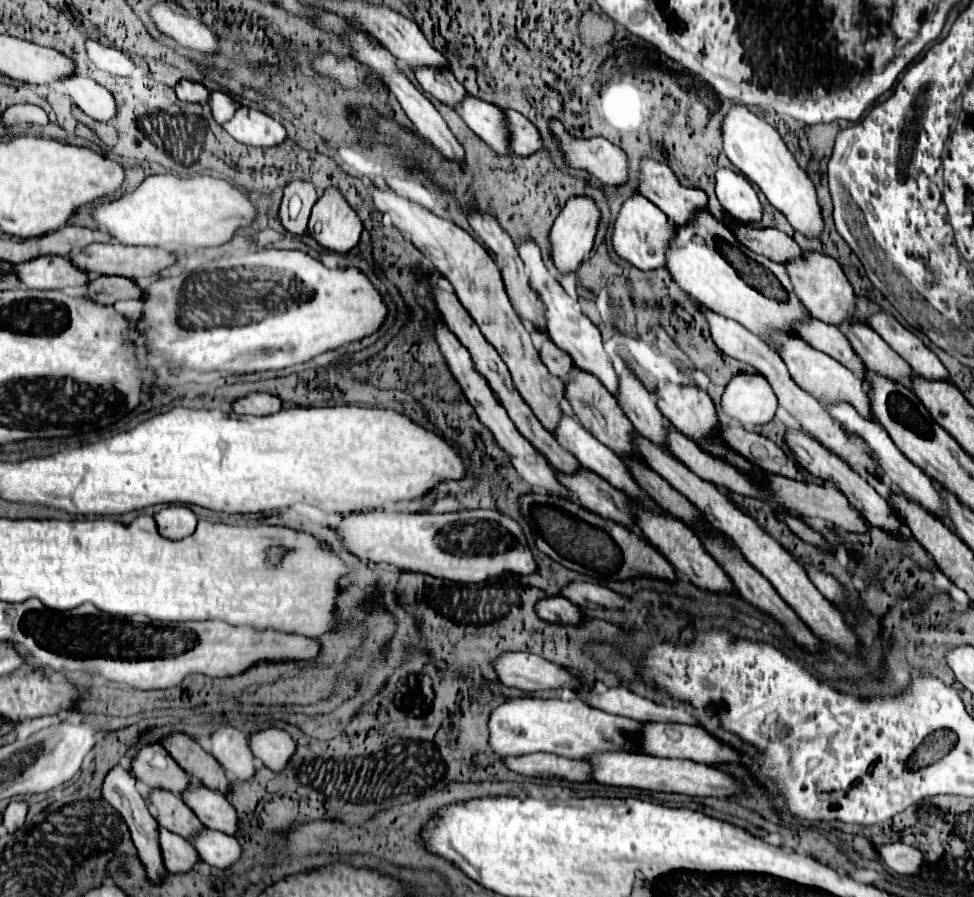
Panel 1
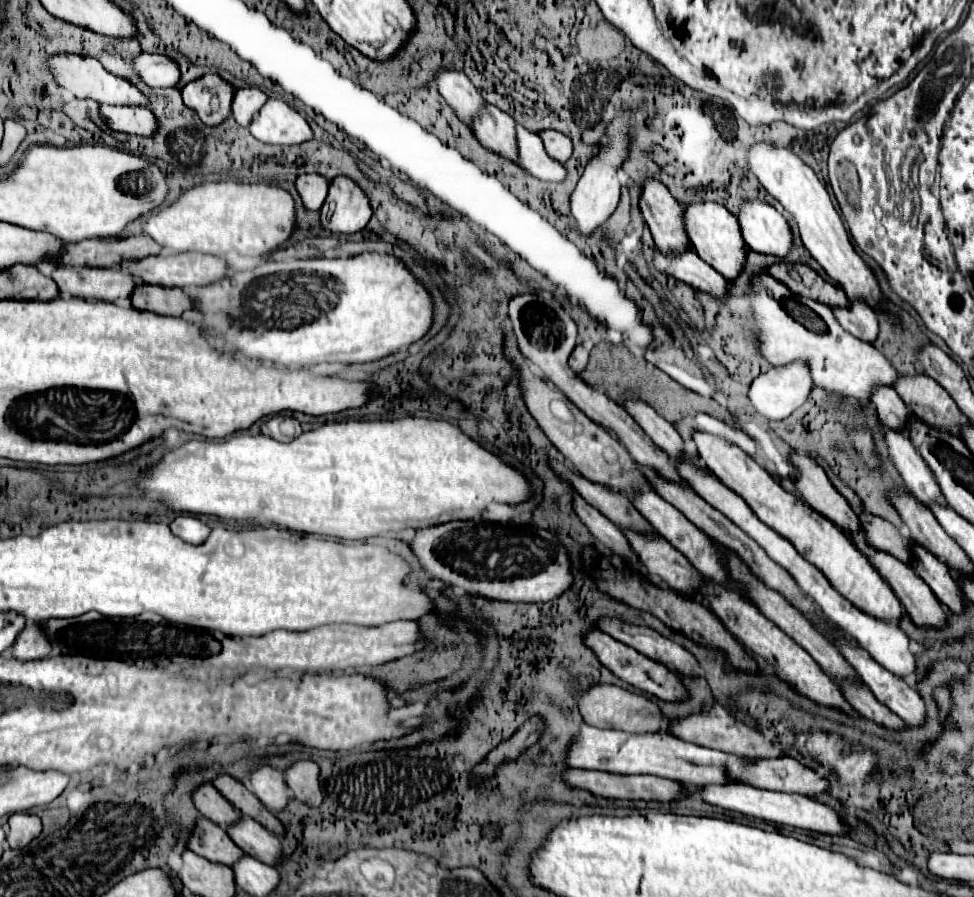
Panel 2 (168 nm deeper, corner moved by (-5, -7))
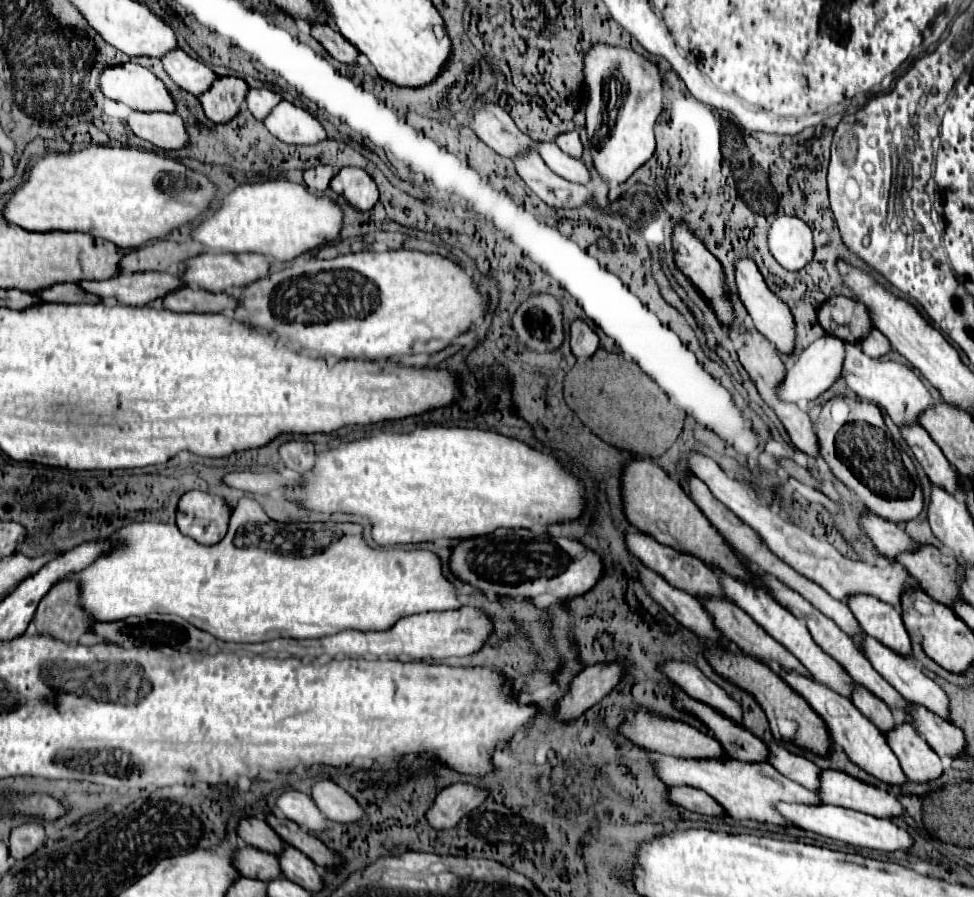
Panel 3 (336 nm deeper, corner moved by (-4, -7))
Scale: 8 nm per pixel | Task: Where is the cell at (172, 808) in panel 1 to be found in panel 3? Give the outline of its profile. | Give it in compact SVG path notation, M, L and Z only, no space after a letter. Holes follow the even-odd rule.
M245 847L237 853L235 865L243 877L249 879L259 879L259 881L273 881L281 879L283 871L279 865L279 859L271 853L263 853L255 847Z

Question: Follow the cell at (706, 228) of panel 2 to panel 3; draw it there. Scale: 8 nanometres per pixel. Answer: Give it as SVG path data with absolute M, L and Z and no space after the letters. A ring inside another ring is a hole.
M739 259L737 263L737 289L739 289L739 299L743 301L743 305L747 307L755 329L767 337L781 355L791 355L795 349L795 321L793 321L793 313L789 309L789 305L785 301L781 301L763 281L757 265L751 259Z

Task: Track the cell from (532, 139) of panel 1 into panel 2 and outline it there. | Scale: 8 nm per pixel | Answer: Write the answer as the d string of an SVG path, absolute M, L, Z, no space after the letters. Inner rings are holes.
M544 129L544 131L540 131L538 135L540 135L542 143L544 143L546 153L548 153L552 159L556 159L556 161L560 161L560 163L568 161L570 153L572 153L572 143L570 143L570 139L568 139L566 135L562 135L562 133L558 133L558 131L550 131L550 129Z

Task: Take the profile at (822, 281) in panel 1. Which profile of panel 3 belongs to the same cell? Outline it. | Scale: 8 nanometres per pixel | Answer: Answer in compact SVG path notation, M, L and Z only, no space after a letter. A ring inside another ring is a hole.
M873 329L873 331L869 333L869 337L863 339L861 343L863 343L863 351L865 351L869 357L873 357L873 359L881 359L881 357L887 355L889 351L893 351L889 339L887 339L881 331L877 331L877 329Z

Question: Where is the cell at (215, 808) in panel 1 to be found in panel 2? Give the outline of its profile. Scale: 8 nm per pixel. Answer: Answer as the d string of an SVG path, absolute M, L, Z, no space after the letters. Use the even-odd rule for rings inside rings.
M240 817L236 823L224 827L230 839L248 855L264 861L268 865L278 863L280 859L280 841L268 833L260 823L250 817Z

